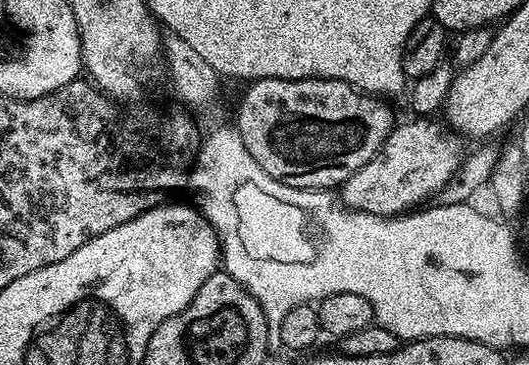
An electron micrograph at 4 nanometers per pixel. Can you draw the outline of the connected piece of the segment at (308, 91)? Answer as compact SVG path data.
M264 78L245 85L246 93L238 104L236 127L248 154L256 158L260 170L281 184L293 188L334 190L353 172L360 170L384 146L388 134L396 126L396 119L383 101L369 92L360 92L353 84L324 78L285 80Z

